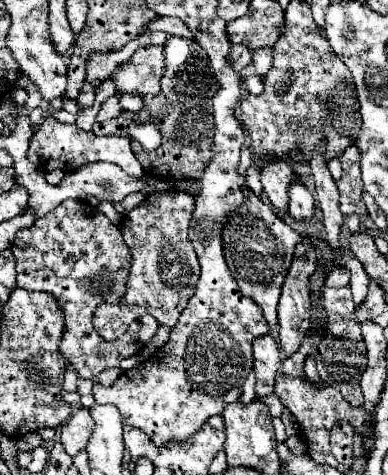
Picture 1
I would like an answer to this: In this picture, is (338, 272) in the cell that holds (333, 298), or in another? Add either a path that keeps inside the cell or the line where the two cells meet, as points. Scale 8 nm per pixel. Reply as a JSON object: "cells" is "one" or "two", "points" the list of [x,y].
{"cells":"two","points":[[323,288],[340,288],[351,285]]}

